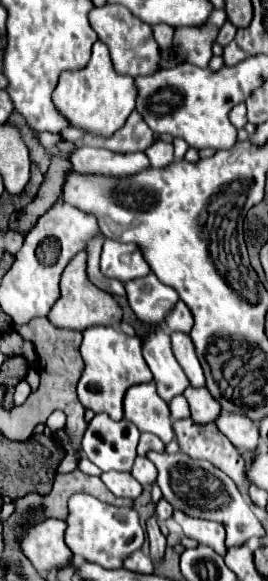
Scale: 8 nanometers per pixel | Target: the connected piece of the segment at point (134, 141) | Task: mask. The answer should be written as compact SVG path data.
M132 112L126 124L112 136L96 136L94 132L84 134L84 144L94 148L106 148L110 152L144 152L154 144L154 132L142 120L140 112Z

